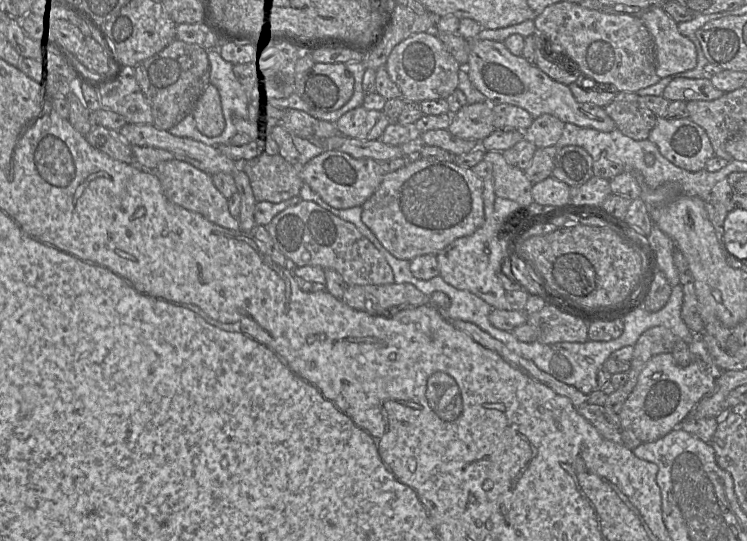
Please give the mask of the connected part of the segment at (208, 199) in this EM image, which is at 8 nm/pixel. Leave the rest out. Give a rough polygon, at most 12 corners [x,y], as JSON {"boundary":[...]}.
{"boundary":[[176,159],[154,172],[168,200],[240,231],[210,174]]}

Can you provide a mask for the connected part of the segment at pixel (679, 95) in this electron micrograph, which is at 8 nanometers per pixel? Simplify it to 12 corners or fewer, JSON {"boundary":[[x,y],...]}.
{"boundary":[[675,78],[669,102],[712,101],[723,96],[708,78]]}

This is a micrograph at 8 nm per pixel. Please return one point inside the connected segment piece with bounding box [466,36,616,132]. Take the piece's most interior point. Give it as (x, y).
(502, 77)

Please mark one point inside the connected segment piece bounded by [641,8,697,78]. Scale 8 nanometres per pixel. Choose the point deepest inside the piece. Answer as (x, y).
(674, 53)

